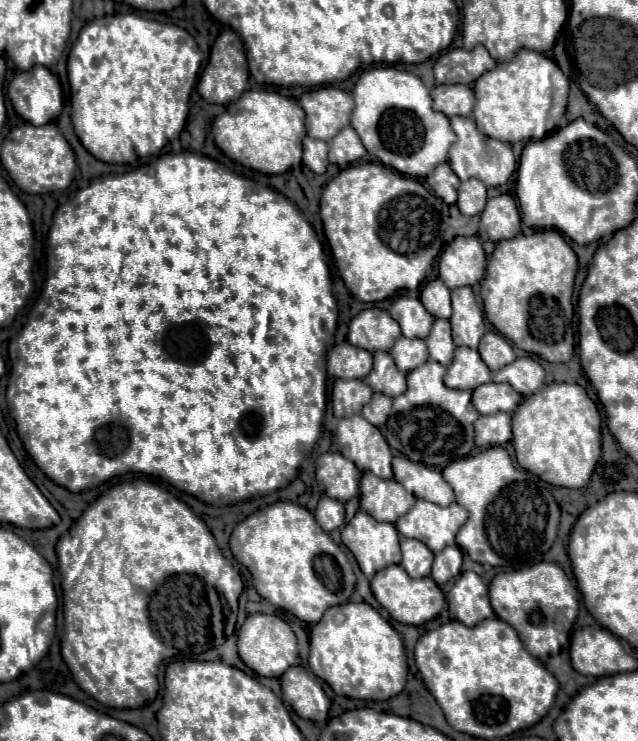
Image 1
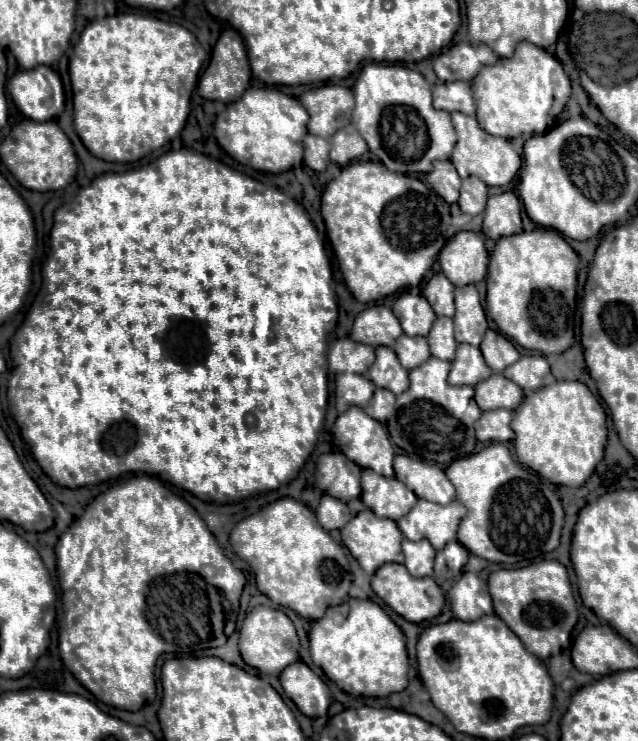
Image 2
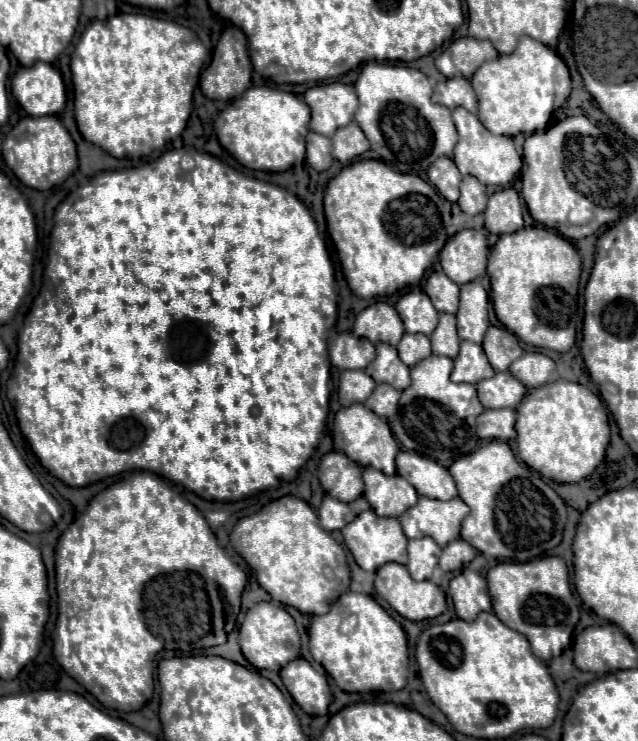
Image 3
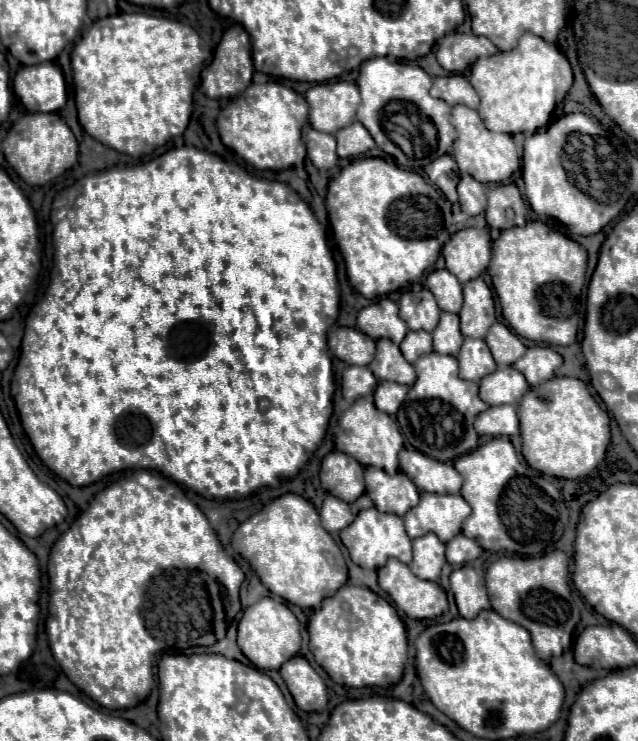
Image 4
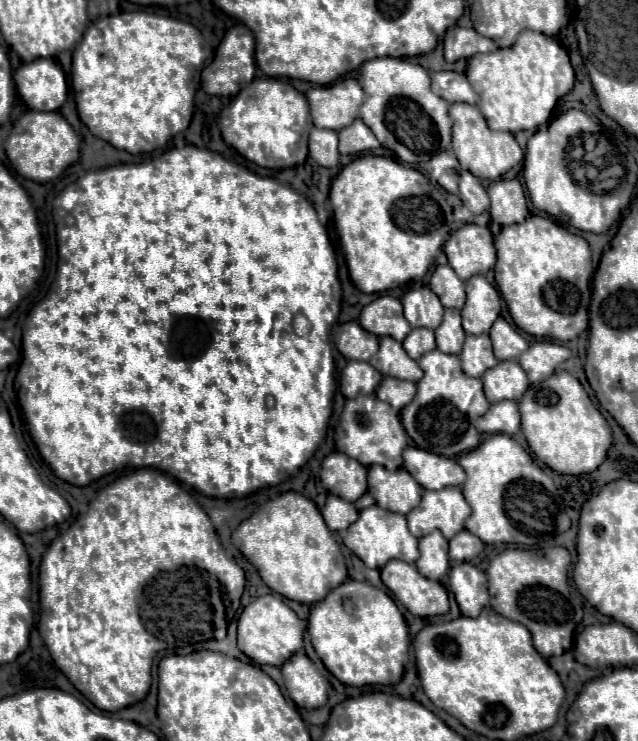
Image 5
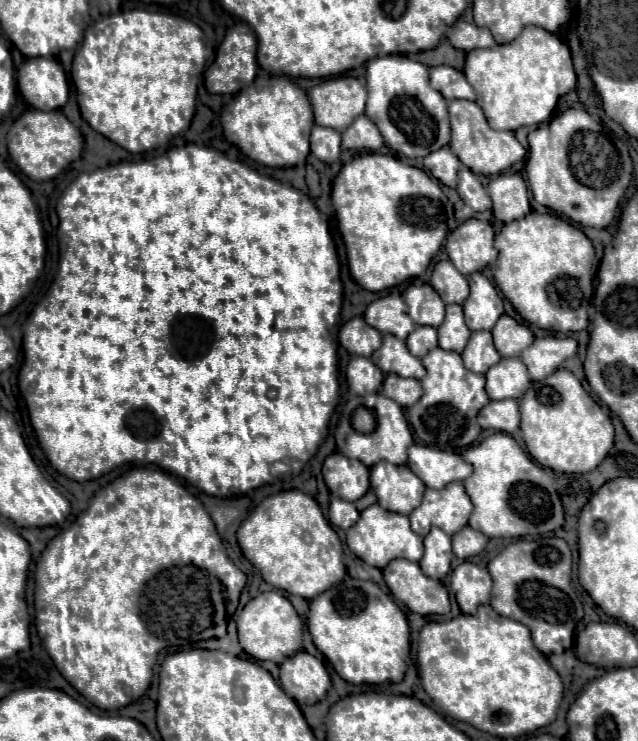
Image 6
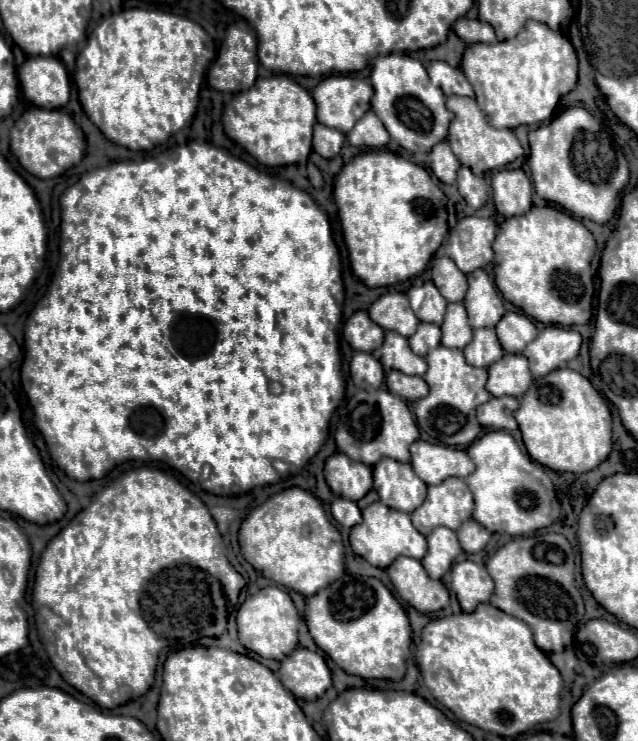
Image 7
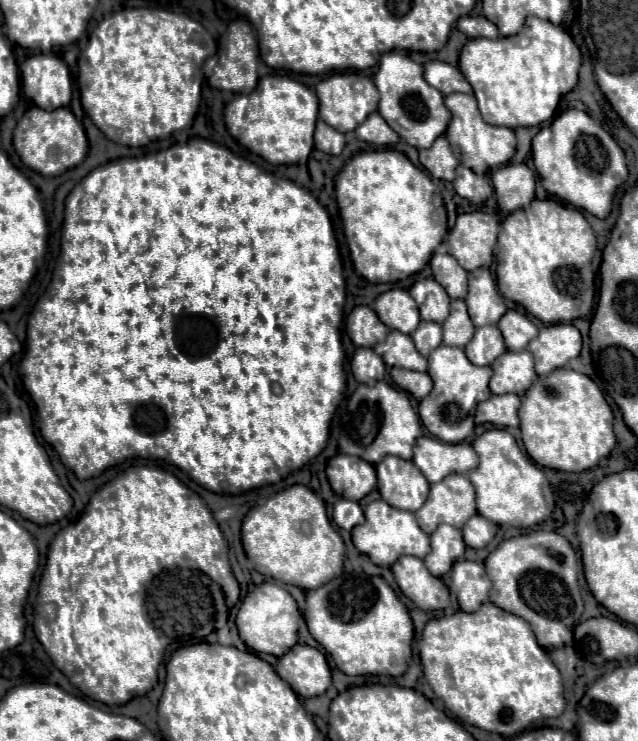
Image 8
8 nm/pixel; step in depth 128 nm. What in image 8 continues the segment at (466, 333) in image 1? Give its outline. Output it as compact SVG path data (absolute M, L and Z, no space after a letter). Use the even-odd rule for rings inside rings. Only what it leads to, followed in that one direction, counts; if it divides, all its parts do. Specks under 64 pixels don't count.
M478 268L468 274L468 296L464 298L474 326L498 324L506 312L504 298L488 268Z

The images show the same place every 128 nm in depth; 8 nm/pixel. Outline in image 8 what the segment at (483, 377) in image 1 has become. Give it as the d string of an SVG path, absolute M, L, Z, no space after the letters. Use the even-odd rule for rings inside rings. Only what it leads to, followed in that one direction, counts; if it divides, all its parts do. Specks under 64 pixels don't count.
M498 326L488 328L476 328L474 338L468 342L468 348L464 348L468 360L476 366L490 366L492 360L502 356L506 352L504 338L498 330Z

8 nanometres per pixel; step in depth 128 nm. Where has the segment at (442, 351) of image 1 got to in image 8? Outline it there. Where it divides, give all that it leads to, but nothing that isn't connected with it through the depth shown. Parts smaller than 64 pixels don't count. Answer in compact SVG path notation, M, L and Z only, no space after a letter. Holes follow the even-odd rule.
M464 300L450 302L450 314L442 324L442 334L444 334L442 342L446 346L458 346L458 348L464 348L472 338L474 324L466 312Z

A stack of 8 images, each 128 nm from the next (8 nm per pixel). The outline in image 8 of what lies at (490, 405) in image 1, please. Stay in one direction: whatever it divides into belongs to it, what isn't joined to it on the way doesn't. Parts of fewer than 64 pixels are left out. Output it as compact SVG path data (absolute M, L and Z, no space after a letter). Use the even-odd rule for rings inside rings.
M506 352L504 356L492 362L494 376L490 378L490 392L492 394L518 394L522 396L530 384L536 380L532 354L524 352Z

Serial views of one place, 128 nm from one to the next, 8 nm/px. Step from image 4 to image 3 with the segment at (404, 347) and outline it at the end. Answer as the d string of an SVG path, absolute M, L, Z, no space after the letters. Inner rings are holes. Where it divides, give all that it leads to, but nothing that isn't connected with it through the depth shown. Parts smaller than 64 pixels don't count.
M404 334L400 344L396 346L396 350L398 350L400 360L410 368L432 354L430 352L430 338L424 334Z

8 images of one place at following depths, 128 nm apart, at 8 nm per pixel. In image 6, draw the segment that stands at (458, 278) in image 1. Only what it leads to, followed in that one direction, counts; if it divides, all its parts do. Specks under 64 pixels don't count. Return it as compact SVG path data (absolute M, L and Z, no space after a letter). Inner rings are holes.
M466 220L446 240L446 252L458 272L470 276L472 272L484 270L496 260L494 228L482 220Z

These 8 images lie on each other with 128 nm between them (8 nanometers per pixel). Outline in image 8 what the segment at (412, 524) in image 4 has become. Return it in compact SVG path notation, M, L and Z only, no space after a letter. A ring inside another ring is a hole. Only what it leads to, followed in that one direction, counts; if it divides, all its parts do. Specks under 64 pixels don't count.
M450 474L430 486L424 506L416 512L418 526L426 534L432 534L440 524L462 528L476 514L474 498L472 482L464 474Z

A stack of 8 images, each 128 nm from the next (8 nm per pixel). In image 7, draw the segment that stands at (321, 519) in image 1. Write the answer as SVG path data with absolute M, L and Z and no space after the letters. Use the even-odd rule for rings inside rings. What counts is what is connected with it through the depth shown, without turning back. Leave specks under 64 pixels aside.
M334 498L332 500L332 516L338 524L342 524L344 528L352 528L356 524L360 524L362 520L362 514L360 514L360 508L356 502L352 500L344 500L344 498Z

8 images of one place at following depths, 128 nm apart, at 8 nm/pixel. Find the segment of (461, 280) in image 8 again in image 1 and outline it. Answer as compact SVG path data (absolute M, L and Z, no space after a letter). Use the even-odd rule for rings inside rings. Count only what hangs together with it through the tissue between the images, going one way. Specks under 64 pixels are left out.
M440 278L428 282L420 294L420 300L424 308L434 316L434 318L450 318L452 306L450 306L450 290L444 286Z

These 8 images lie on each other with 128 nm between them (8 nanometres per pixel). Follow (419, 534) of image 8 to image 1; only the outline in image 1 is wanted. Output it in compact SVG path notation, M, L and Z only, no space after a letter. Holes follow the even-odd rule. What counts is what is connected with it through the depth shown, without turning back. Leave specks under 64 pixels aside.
M362 510L344 526L342 544L354 554L366 578L372 578L380 568L398 564L402 558L394 524L378 522Z

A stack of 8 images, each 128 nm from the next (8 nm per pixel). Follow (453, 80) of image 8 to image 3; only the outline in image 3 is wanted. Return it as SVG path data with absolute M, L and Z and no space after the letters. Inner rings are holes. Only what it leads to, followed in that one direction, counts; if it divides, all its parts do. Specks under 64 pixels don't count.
M462 76L438 82L434 88L432 100L438 104L444 104L450 110L454 110L458 106L466 108L468 112L478 110L478 100L476 100L476 94L472 90L472 84L470 84L470 80L466 80Z

